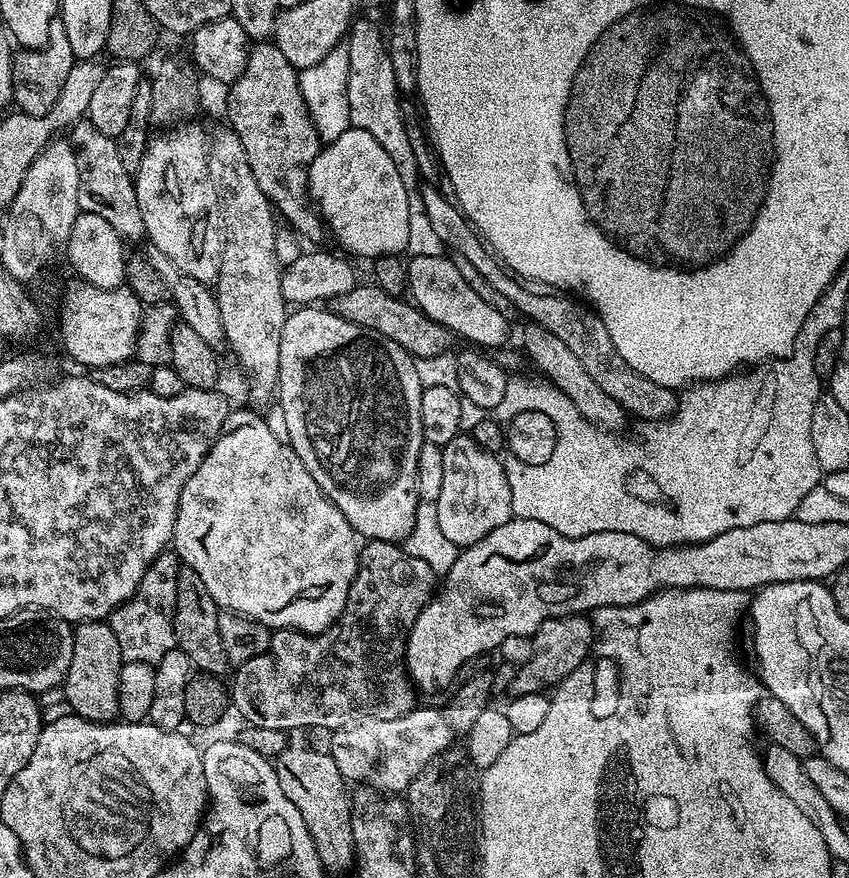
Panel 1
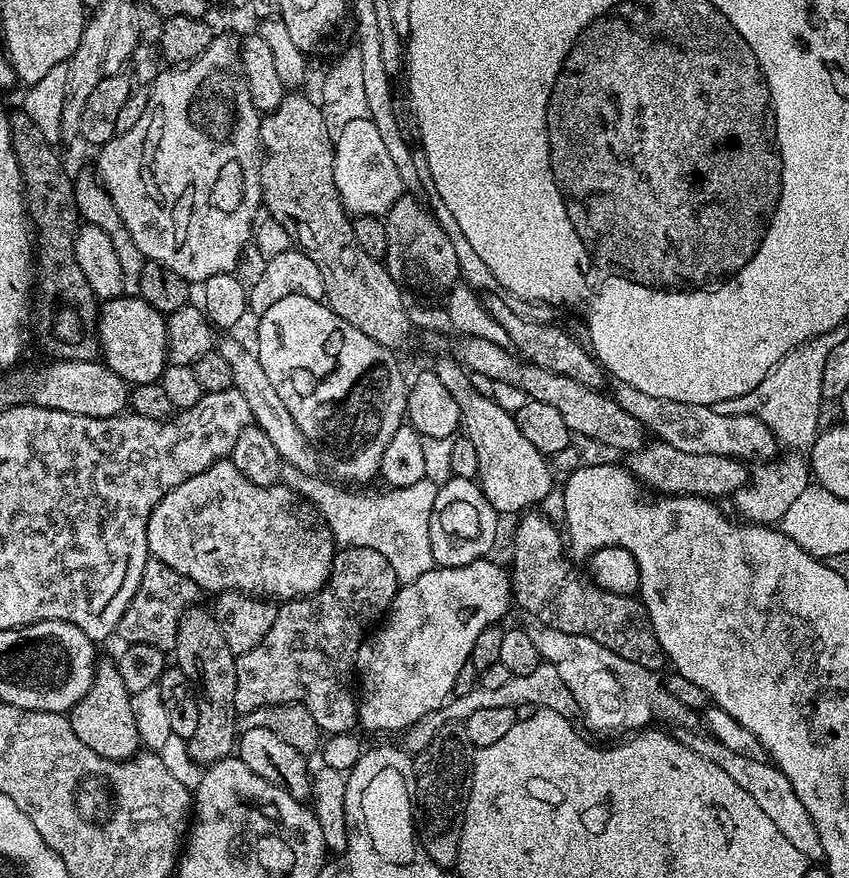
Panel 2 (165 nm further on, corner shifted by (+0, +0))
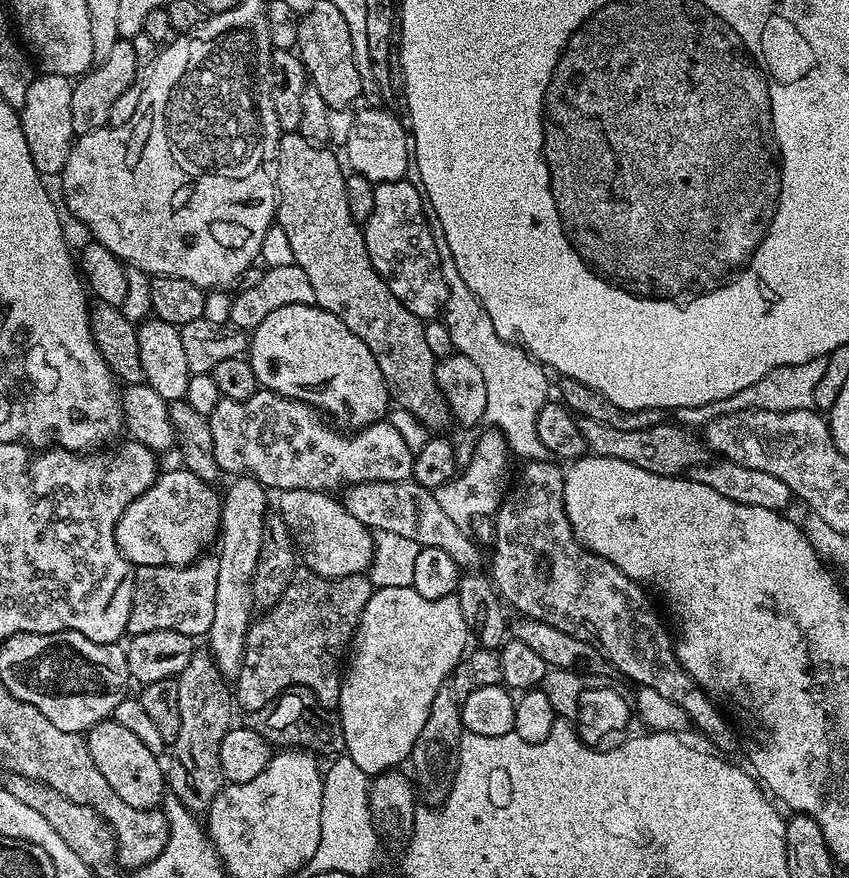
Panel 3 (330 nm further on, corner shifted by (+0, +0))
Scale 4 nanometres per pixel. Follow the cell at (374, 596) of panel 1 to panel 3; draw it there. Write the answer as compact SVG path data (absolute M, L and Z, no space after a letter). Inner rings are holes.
M309 570L297 571L279 602L248 629L240 672L234 677L235 683L240 683L234 688L235 703L257 712L281 692L308 688L325 709L335 709L340 702L342 661L373 591L371 579L361 573L330 578Z

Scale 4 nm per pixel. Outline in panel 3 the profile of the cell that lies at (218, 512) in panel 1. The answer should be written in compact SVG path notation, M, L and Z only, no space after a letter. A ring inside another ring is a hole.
M177 466L173 472L161 471L152 485L130 506L116 523L120 553L133 566L179 566L191 564L217 543L220 534L221 497L213 485Z

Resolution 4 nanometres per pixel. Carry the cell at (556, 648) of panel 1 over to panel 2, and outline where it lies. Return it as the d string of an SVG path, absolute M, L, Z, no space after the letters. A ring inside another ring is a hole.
M532 510L521 515L520 525L512 536L510 579L515 603L521 604L533 621L575 636L594 638L594 642L602 642L602 646L630 662L638 662L638 666L653 670L665 667L664 651L654 634L648 611L639 599L635 595L619 596L593 584L591 579L583 580L566 555L561 529L556 529L547 515L538 513Z

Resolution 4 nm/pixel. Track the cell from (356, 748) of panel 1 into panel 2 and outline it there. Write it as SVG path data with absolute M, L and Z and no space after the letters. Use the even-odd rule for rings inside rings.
M541 662L538 666L534 666L534 670L530 674L512 676L498 689L486 690L479 686L473 686L469 692L464 692L461 696L459 694L453 695L443 708L439 708L437 712L426 714L421 720L414 722L411 728L403 733L402 744L409 753L415 754L421 752L435 738L436 733L449 722L462 722L478 710L492 709L497 706L516 709L518 706L529 704L536 709L554 710L554 714L562 714L562 718L570 721L575 721L581 715L580 703L574 698L570 686L566 686L566 682L562 682L560 671L556 669L554 664Z

